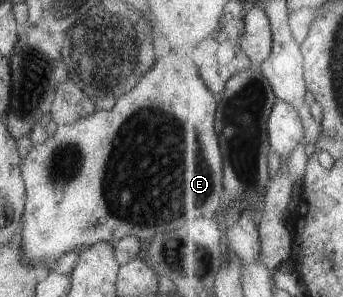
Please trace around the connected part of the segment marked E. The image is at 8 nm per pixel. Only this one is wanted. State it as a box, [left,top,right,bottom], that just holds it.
[19,45,227,266]

